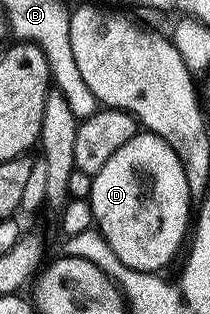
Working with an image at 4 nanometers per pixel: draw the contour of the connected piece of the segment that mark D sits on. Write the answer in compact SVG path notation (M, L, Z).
M137 133L130 144L110 156L110 164L94 177L90 203L98 232L114 248L114 256L131 270L164 272L189 241L194 201L186 174L178 156L156 134Z

